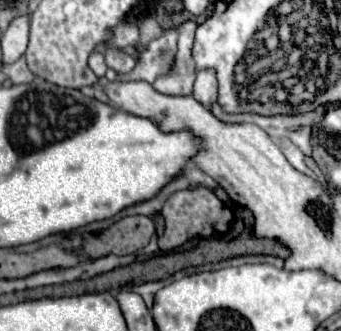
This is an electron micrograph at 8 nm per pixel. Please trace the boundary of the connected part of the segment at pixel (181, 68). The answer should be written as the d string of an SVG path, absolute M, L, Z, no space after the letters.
M187 19L179 27L179 51L177 51L175 67L165 77L159 77L153 83L153 89L157 89L159 93L169 93L177 97L191 95L193 81L195 81L195 63L191 59L191 45L193 45L195 29L197 29L197 23L191 19Z

